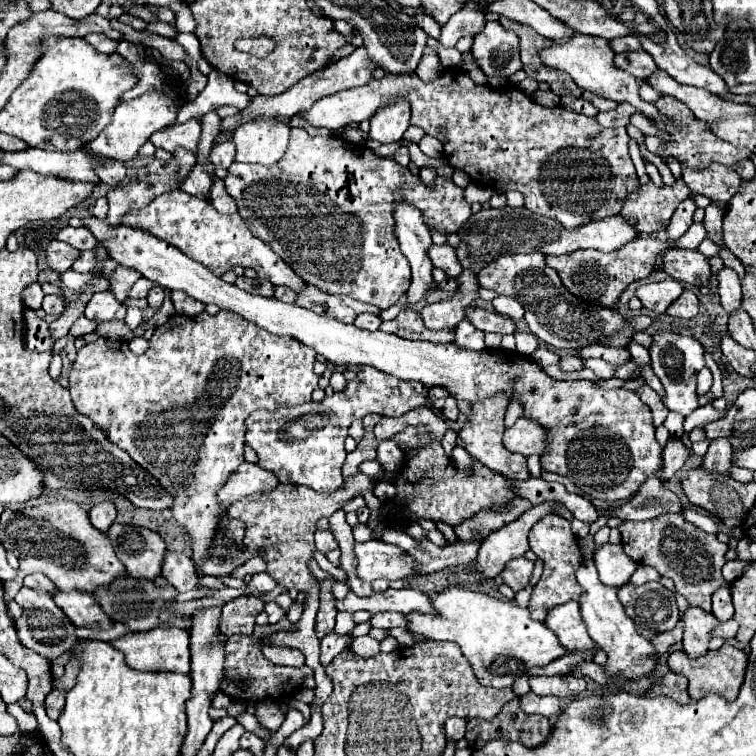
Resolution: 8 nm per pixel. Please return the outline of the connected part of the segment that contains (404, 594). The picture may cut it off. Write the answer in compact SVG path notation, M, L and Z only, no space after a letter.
M387 589L383 593L373 593L371 597L357 597L349 593L343 601L337 601L339 611L397 611L403 615L409 613L429 613L435 615L435 609L431 607L431 597L427 593L421 593L417 589Z

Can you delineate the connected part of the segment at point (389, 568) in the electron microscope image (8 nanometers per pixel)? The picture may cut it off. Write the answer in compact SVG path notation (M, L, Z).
M371 539L367 543L355 543L355 571L361 581L375 579L405 579L415 575L413 559L399 547Z

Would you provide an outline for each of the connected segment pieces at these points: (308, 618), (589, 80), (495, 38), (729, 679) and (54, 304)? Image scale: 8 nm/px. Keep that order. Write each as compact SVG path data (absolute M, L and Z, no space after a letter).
M363 473L355 475L353 479L347 479L343 483L343 489L331 493L331 495L319 495L313 489L307 489L303 485L279 485L275 487L275 491L271 491L271 495L265 495L263 499L245 499L239 503L229 505L227 513L229 517L239 517L245 521L247 531L245 531L245 545L249 549L265 549L263 559L267 561L267 573L271 577L275 577L275 581L279 585L285 585L287 589L299 589L305 595L305 609L303 609L303 617L301 621L297 621L295 631L285 633L273 633L269 637L271 645L283 645L283 647L297 647L303 655L305 655L305 665L313 669L315 673L315 697L313 703L315 707L321 707L327 697L331 695L331 681L325 675L325 667L319 663L319 639L315 635L315 615L317 615L317 607L319 607L319 587L317 587L317 579L311 575L307 563L313 559L313 533L315 533L315 523L321 517L329 517L333 515L337 509L341 509L341 505L353 497L357 497L361 491L365 489L373 489L375 481L365 477Z
M573 33L573 37L565 39L565 41L549 39L549 45L539 49L539 57L547 67L569 73L573 77L573 81L581 89L587 89L587 91L591 91L591 93L595 93L599 97L605 97L605 99L611 99L611 101L617 101L617 103L625 101L625 103L633 105L637 109L637 113L641 113L641 115L645 115L645 117L649 117L653 121L661 121L665 125L679 125L675 119L663 115L655 107L655 103L649 103L649 101L641 99L641 95L639 95L639 79L635 79L631 73L619 69L613 63L615 53L611 51L607 39L595 37L595 35L581 35L581 33Z
M487 21L483 31L475 35L471 53L487 77L511 77L521 69L519 39L497 21Z
M723 645L721 649L709 651L707 655L701 655L697 659L689 659L685 651L669 653L669 669L673 673L683 673L687 677L691 699L701 699L707 693L717 693L717 695L723 695L727 701L733 701L743 683L745 667L747 667L747 655L733 645Z
M45 295L45 299L43 299L43 311L47 315L59 317L63 313L63 307L65 307L65 301L61 297L57 297L57 295Z

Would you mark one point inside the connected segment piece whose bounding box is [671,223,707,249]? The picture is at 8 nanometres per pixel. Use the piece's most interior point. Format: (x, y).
(696, 234)

